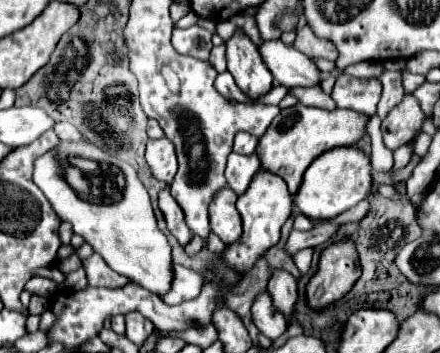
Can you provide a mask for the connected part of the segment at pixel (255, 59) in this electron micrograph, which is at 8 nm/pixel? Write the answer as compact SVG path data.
M236 28L224 44L228 72L234 76L240 90L252 98L266 94L272 88L272 76L248 34L242 28Z

